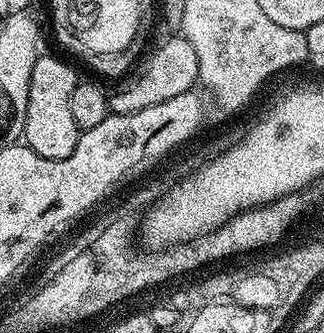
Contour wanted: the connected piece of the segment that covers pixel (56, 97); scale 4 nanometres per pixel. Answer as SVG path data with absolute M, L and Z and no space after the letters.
M37 57L34 72L30 72L30 96L26 100L23 141L31 150L38 152L38 156L46 156L50 160L62 160L70 156L70 152L74 152L82 133L78 124L74 124L74 116L70 112L70 96L74 92L77 81L78 75L70 63L63 62L60 58Z

